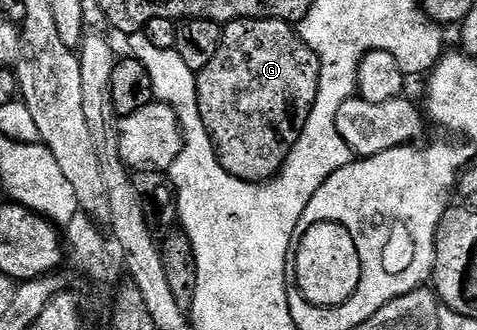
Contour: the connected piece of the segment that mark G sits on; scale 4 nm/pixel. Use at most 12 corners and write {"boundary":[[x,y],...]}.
{"boundary":[[238,19],[195,76],[220,165],[274,178],[320,59],[281,19]]}

